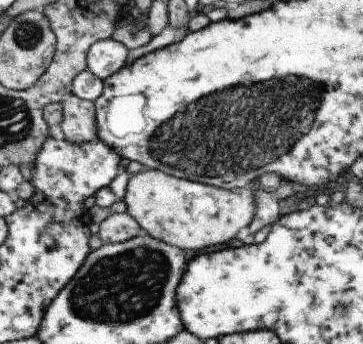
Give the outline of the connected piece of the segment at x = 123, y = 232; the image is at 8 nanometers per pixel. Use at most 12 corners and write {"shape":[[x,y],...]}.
{"shape":[[126,213],[99,226],[103,245],[125,243],[143,231]]}

